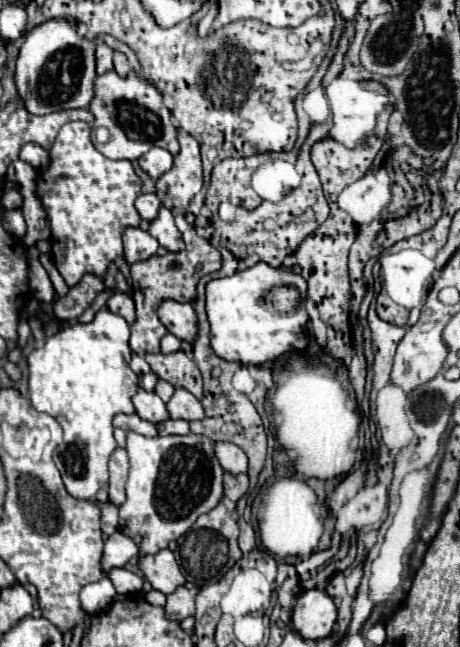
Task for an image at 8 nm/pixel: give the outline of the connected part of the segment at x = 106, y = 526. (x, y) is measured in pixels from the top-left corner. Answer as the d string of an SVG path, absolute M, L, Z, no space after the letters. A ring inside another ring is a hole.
M106 504L102 508L102 532L104 534L114 534L118 530L118 506Z

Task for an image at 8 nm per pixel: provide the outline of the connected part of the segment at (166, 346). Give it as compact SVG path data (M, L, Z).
M166 334L164 338L162 338L162 354L172 354L172 352L176 352L176 350L180 350L180 344L182 344L182 340L180 338L176 338L174 334Z

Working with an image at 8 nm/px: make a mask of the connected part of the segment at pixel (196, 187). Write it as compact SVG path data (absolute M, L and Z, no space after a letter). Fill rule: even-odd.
M178 130L180 154L174 166L156 182L156 196L174 216L186 214L190 200L202 190L202 160L198 142L184 130Z

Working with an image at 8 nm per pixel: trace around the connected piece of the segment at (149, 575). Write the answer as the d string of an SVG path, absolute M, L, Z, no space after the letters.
M168 548L160 550L158 554L140 558L138 564L144 578L152 584L154 590L160 590L162 594L172 594L178 586L184 584L182 570Z

